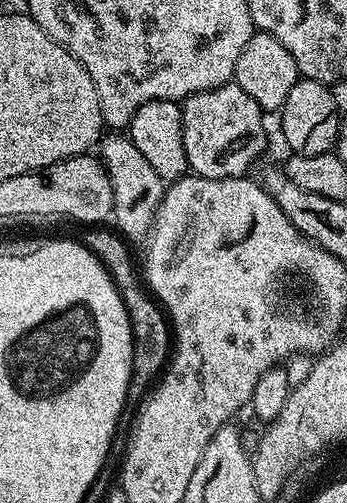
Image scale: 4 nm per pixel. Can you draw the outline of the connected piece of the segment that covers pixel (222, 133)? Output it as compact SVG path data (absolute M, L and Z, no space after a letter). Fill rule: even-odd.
M232 81L212 91L193 93L188 99L182 100L181 106L183 108L183 140L185 141L185 157L187 158L188 168L190 168L194 174L200 175L203 179L237 179L246 176L248 172L250 172L247 170L254 165L255 158L267 147L267 131L263 128L265 113L259 108L257 101L253 101L253 97L249 97L249 93L245 93L245 89L241 89Z

